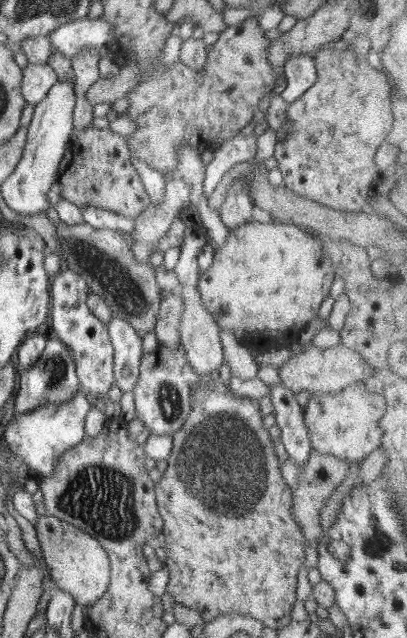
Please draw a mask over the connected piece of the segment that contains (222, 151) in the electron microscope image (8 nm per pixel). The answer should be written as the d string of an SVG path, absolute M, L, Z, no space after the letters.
M237 135L214 148L214 159L205 167L203 179L203 197L209 198L219 184L222 176L235 164L247 162L254 158L257 152L256 135Z

